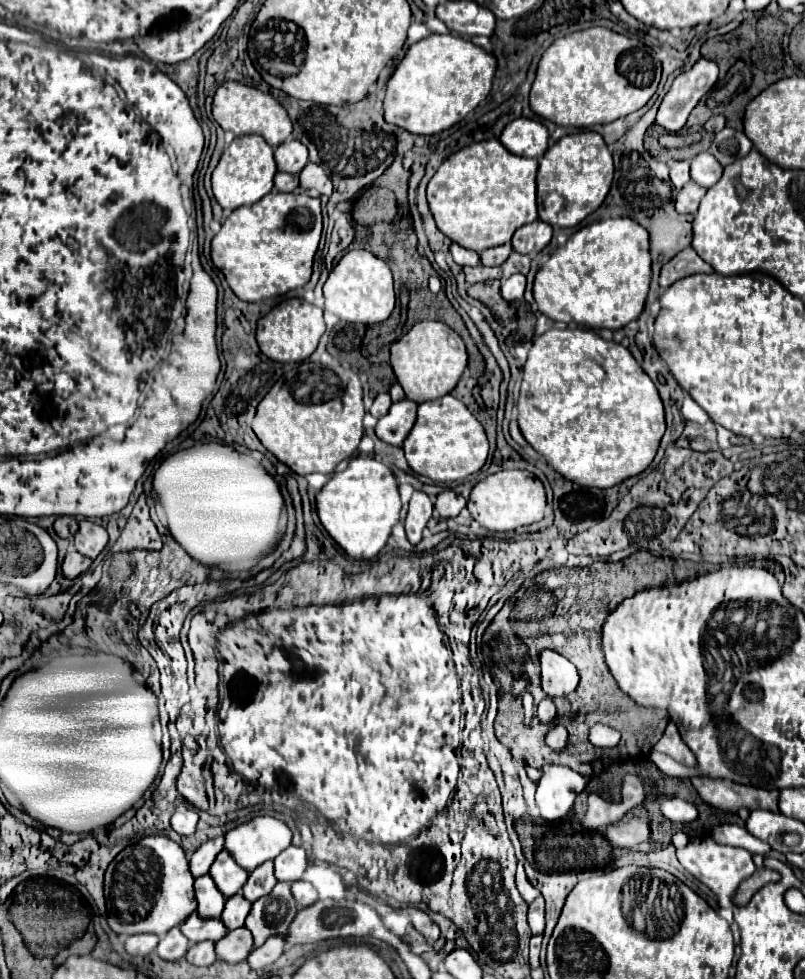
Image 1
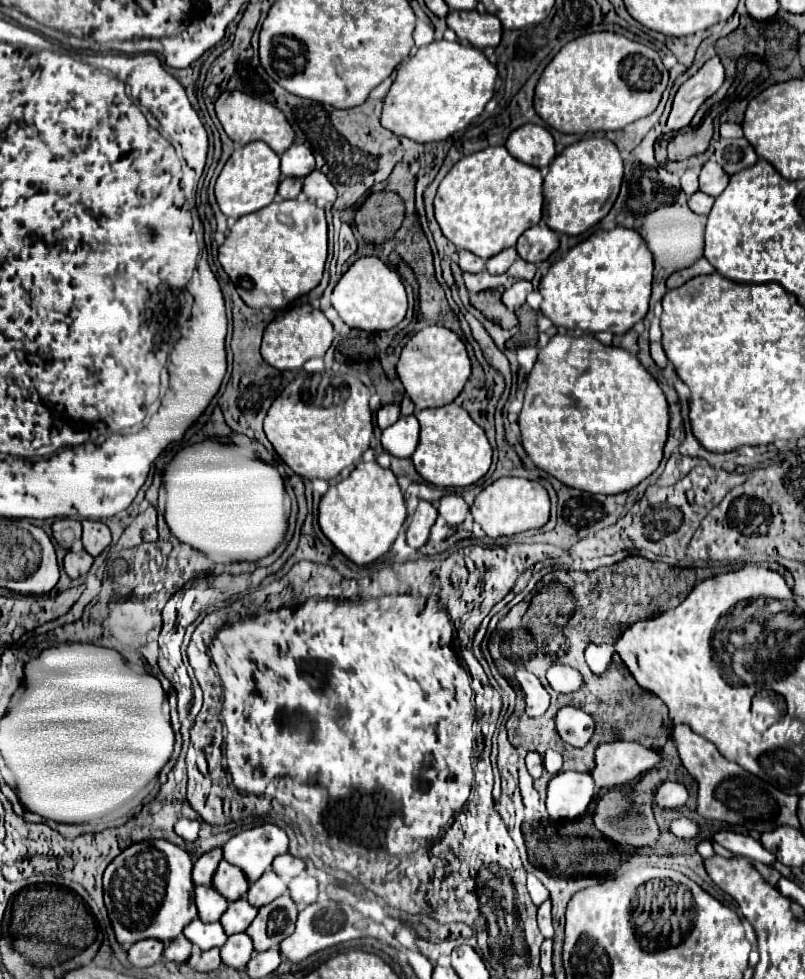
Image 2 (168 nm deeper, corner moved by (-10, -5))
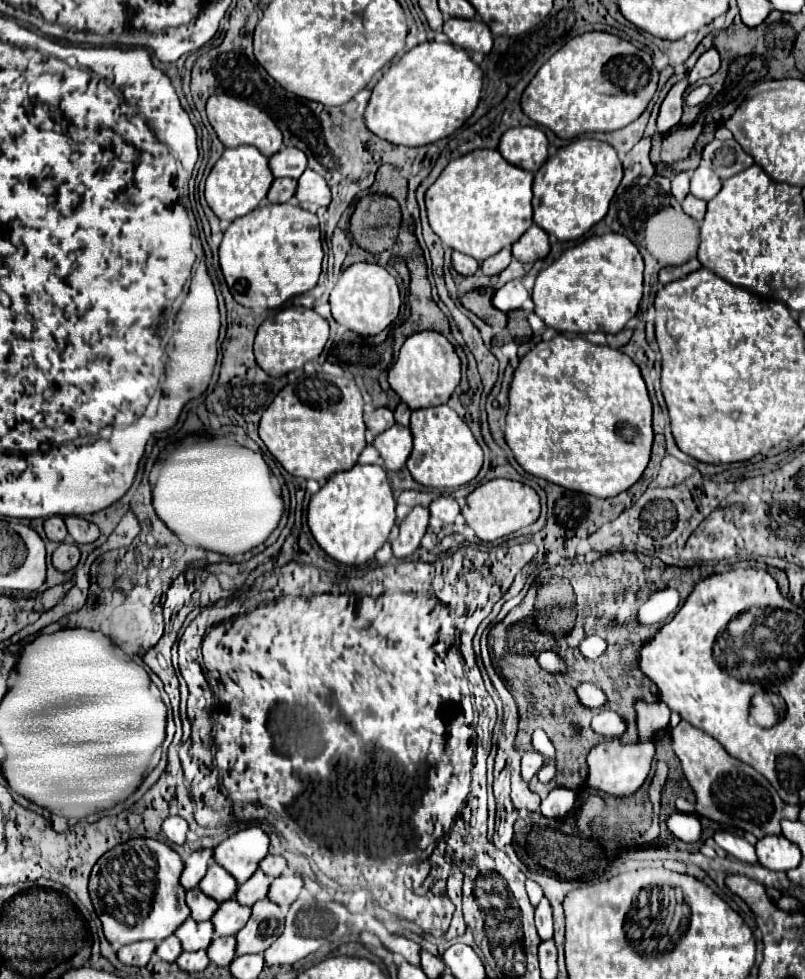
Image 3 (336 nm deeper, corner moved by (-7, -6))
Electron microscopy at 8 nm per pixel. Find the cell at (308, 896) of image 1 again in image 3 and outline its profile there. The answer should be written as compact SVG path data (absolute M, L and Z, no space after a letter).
M289 874L289 876L279 876L277 880L271 882L269 888L269 900L279 904L283 910L287 910L299 896L303 888L303 878L299 874Z

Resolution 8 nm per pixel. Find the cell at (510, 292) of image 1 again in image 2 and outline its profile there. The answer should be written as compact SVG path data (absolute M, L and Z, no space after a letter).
M518 281L514 283L510 289L504 291L502 295L502 301L508 309L516 309L516 307L522 307L526 303L526 295L532 291L532 283L530 281Z

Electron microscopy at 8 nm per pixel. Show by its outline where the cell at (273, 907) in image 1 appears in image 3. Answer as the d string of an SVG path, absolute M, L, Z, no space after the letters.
M271 900L253 906L249 922L237 932L237 954L261 954L285 930L285 914Z

